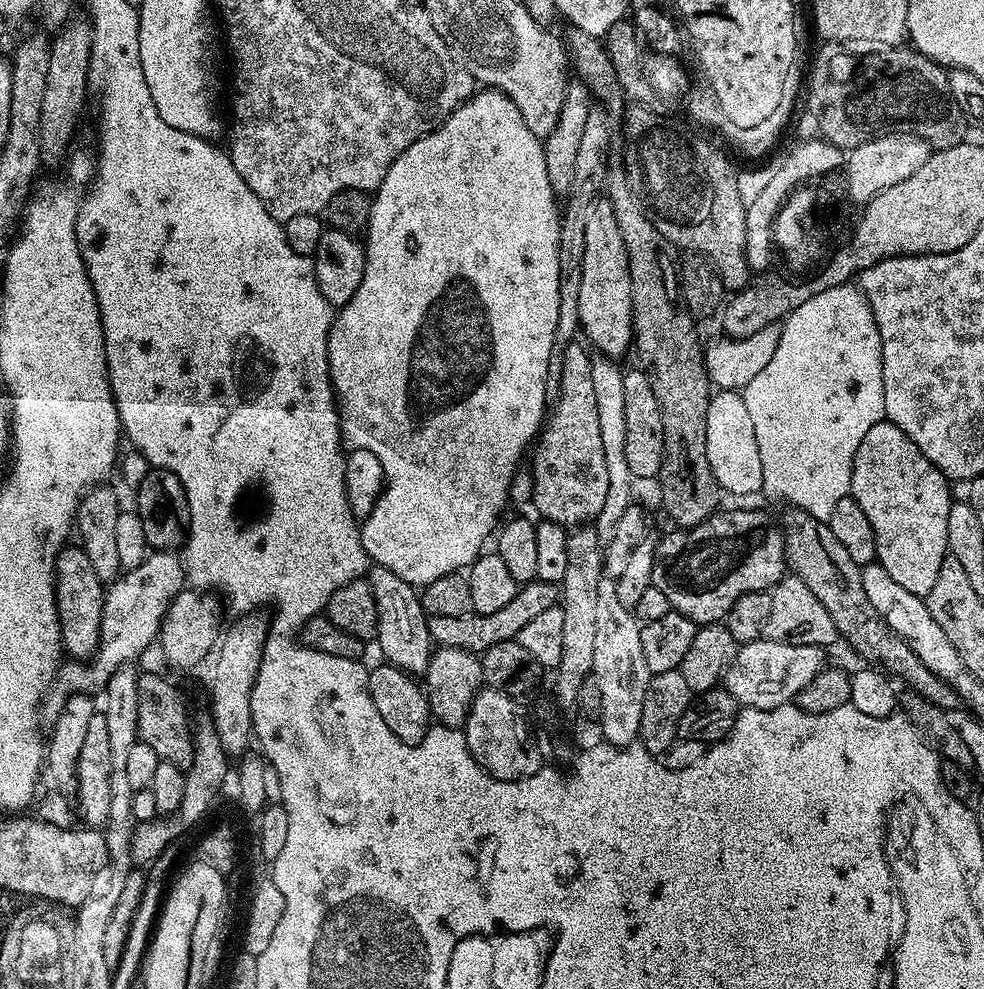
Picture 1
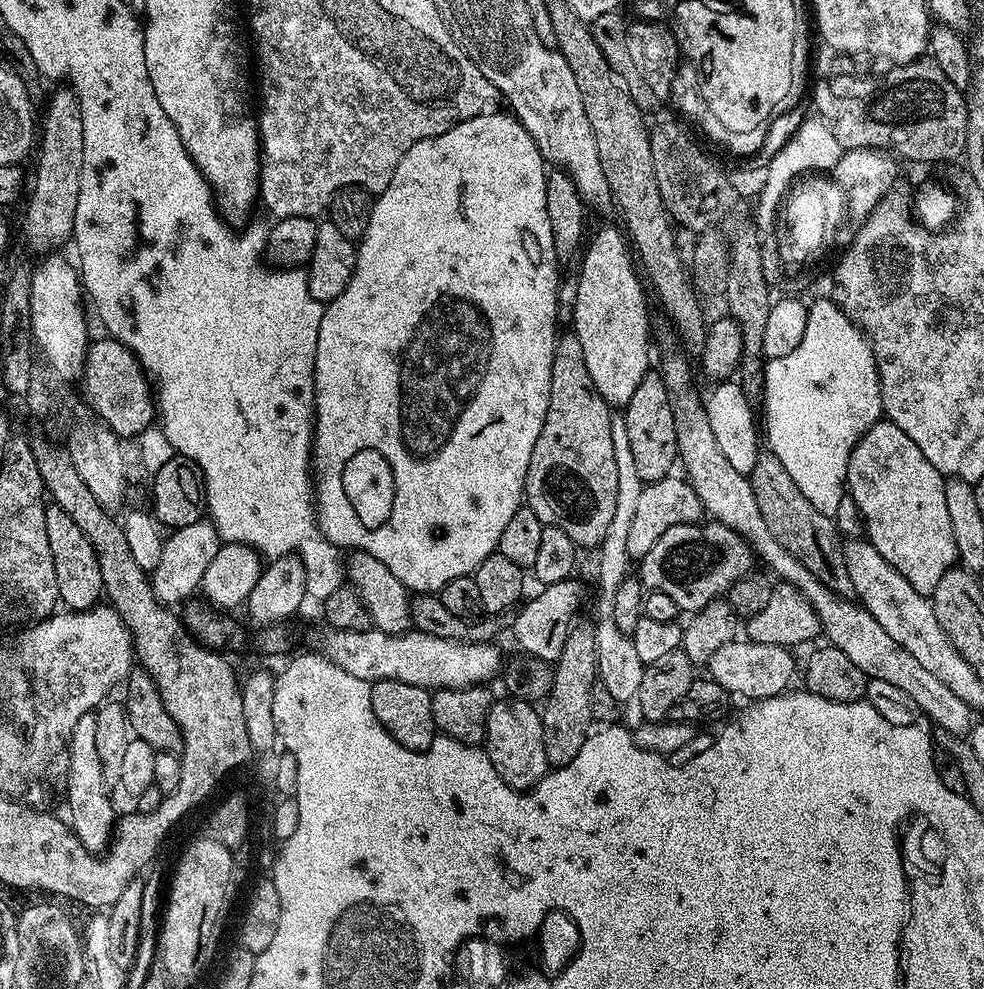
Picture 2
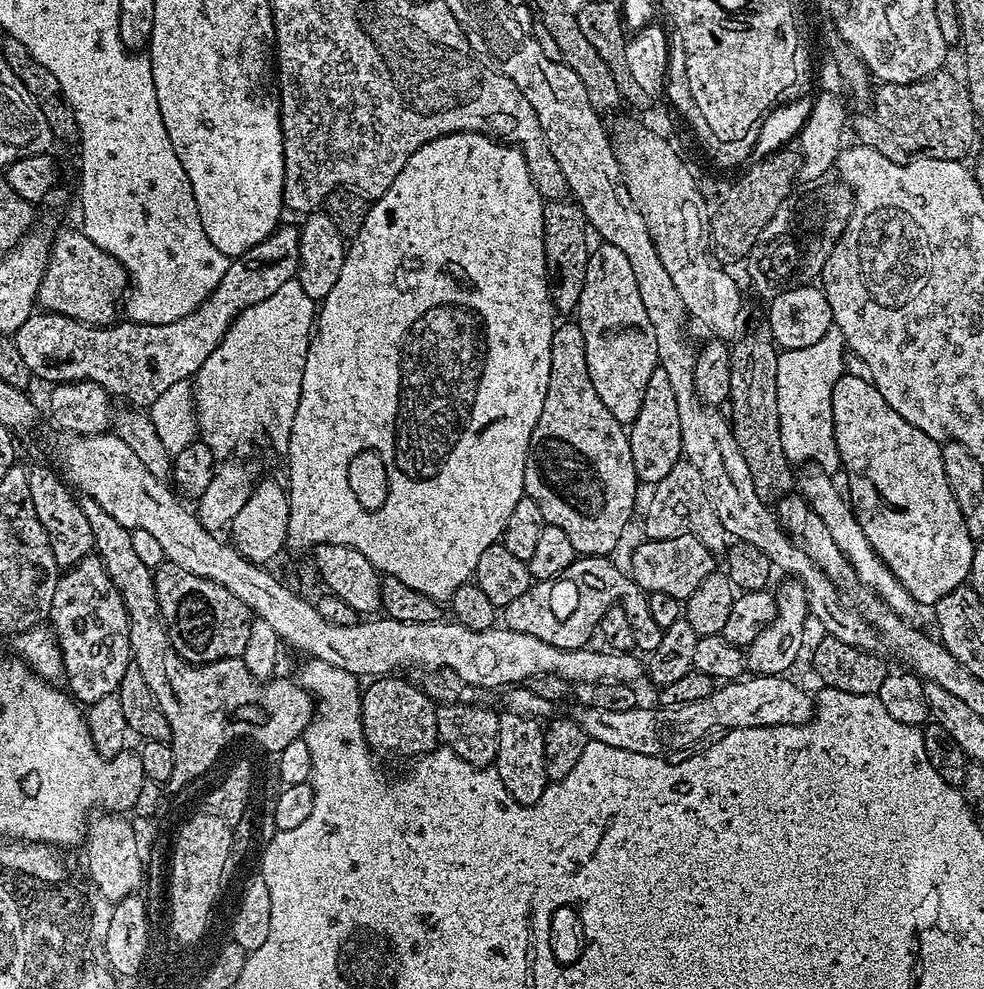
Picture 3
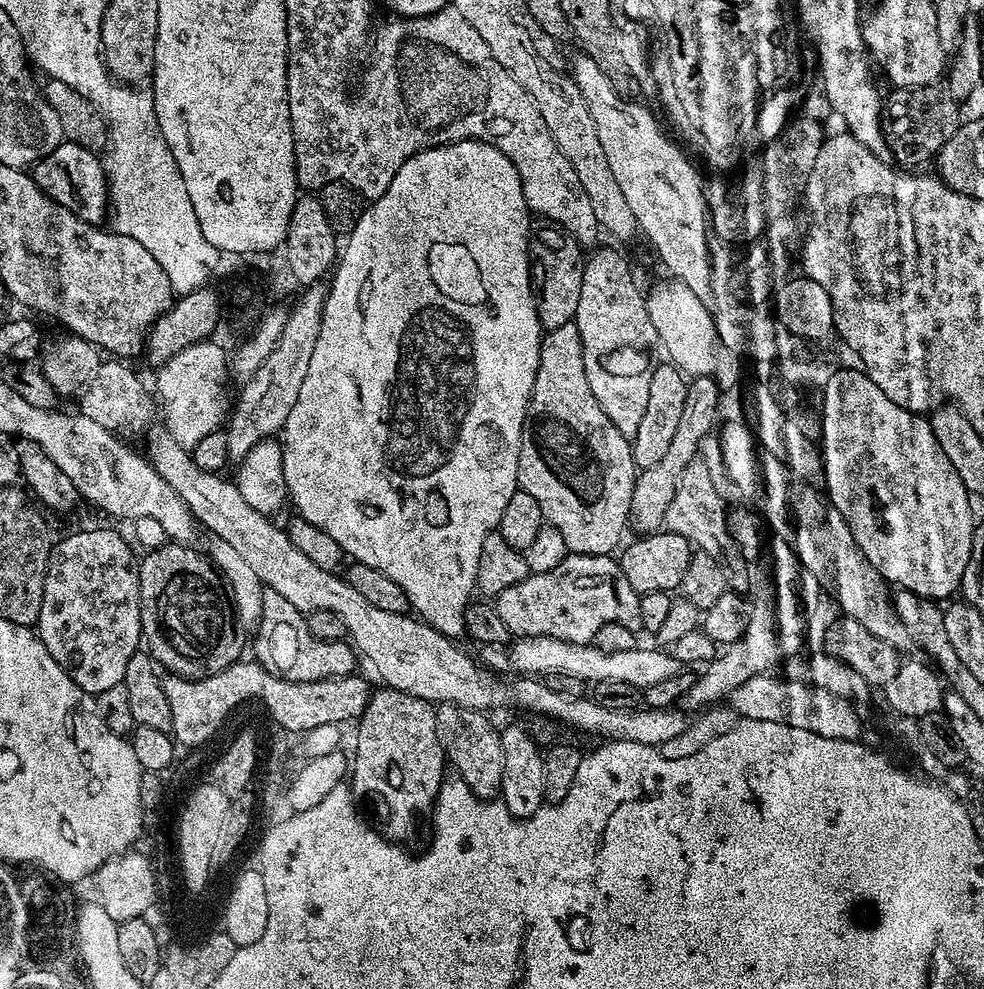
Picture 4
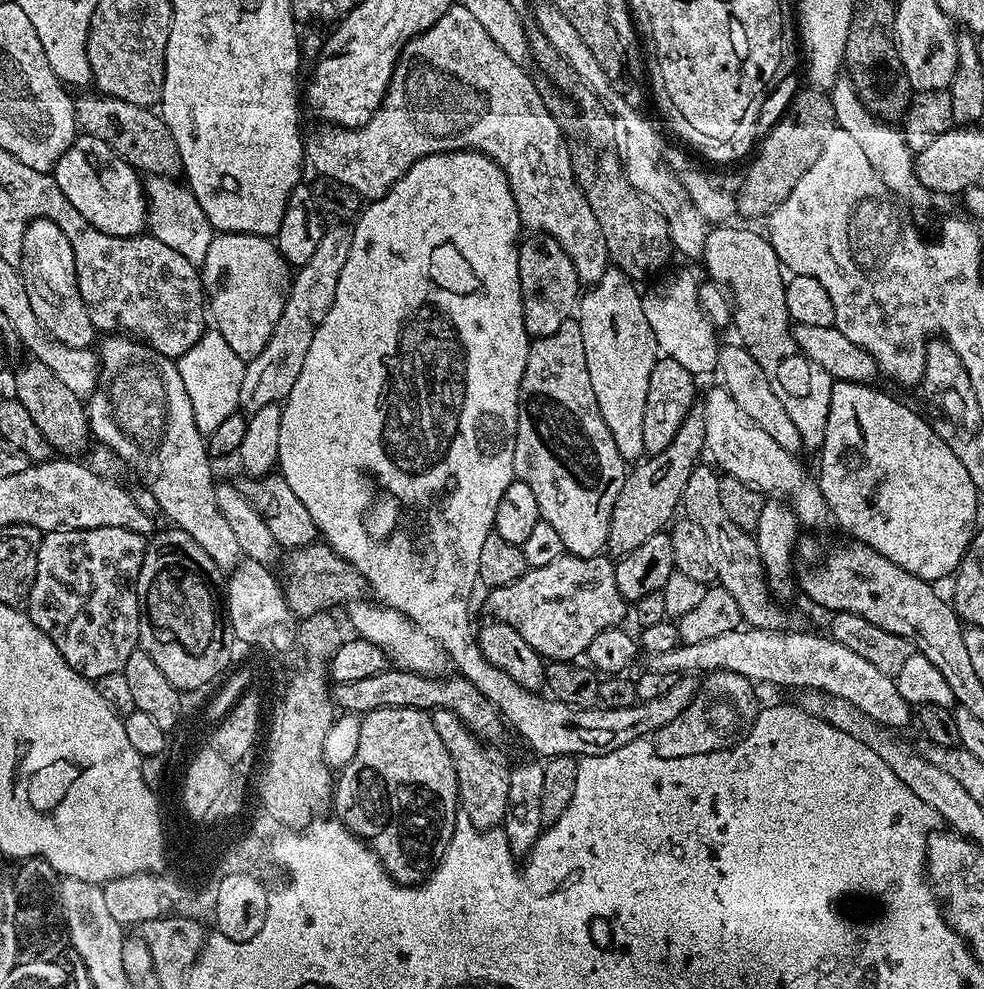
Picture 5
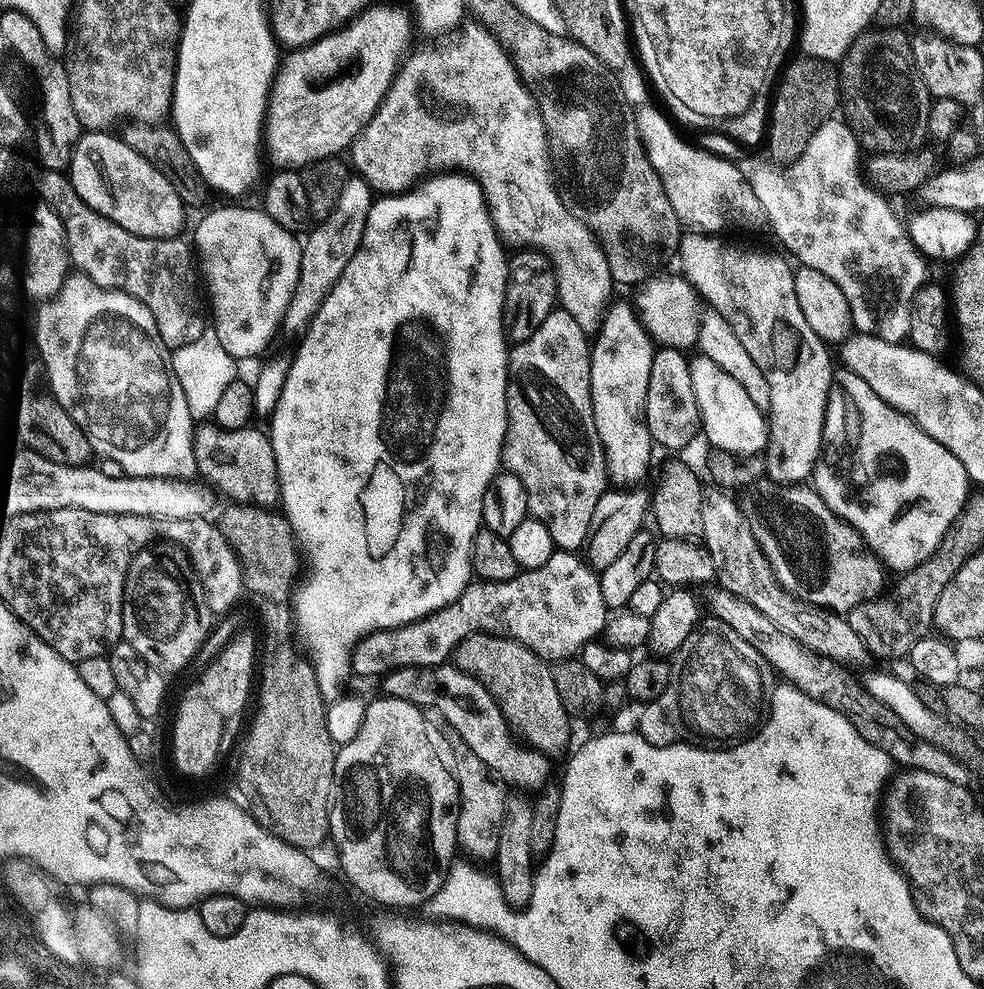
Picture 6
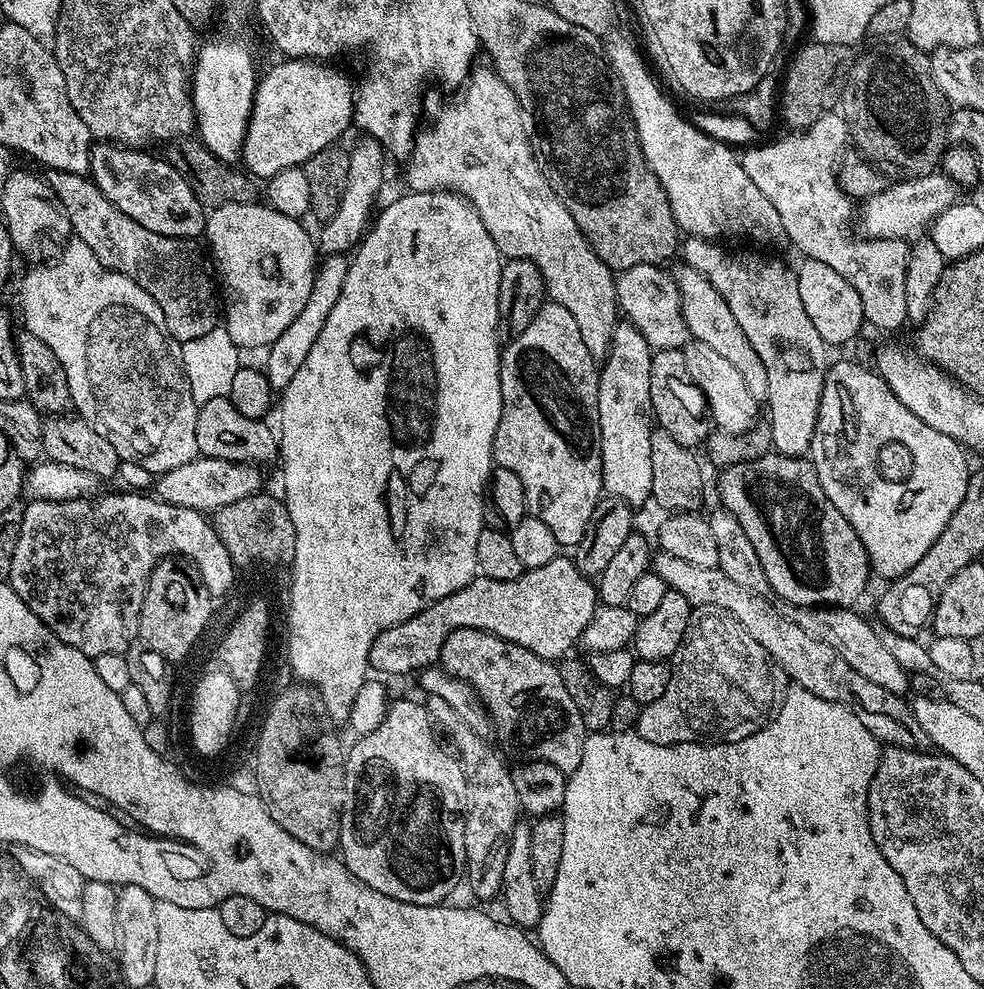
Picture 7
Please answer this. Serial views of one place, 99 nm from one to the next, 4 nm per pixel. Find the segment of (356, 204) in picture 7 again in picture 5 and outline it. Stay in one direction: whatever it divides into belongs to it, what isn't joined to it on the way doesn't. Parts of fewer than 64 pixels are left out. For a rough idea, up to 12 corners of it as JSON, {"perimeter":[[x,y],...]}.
{"perimeter":[[352,228],[319,233],[278,326],[245,363],[245,413],[283,402],[334,302]]}

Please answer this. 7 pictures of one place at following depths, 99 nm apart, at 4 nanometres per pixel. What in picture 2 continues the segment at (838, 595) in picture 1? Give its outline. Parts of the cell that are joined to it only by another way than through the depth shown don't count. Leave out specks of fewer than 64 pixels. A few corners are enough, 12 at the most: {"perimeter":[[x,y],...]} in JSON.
{"perimeter":[[767,450],[750,473],[770,534],[829,590],[854,597],[833,517]]}

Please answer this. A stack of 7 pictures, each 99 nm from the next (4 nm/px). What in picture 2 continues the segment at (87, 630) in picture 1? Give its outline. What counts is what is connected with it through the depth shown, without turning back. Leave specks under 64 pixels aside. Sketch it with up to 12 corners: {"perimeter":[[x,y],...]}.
{"perimeter":[[48,506],[46,542],[59,603],[87,612],[104,583],[90,538]]}

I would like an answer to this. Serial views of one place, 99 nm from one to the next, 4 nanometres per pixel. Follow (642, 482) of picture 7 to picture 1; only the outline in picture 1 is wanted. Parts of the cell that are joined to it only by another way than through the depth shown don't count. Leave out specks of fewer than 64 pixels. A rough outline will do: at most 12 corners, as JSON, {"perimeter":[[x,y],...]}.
{"perimeter":[[614,206],[586,217],[578,314],[599,355],[629,355],[630,266]]}

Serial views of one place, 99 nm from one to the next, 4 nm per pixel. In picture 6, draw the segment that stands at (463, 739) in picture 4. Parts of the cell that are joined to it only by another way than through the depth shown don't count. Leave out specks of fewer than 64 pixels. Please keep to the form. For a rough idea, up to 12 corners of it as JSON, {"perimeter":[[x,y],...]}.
{"perimeter":[[454,729],[438,736],[460,791],[458,844],[495,861],[510,792]]}

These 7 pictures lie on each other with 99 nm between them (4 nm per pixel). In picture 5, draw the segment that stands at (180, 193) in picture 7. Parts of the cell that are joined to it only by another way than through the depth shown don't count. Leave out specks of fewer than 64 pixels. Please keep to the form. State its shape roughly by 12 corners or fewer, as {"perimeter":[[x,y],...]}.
{"perimeter":[[77,135],[54,175],[70,206],[111,236],[145,231],[141,173]]}

